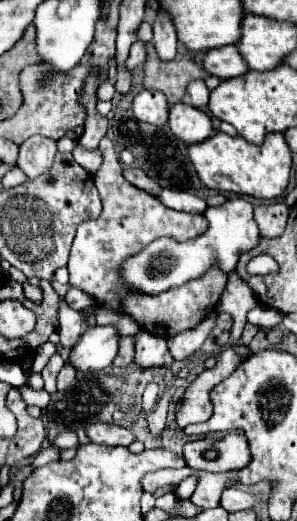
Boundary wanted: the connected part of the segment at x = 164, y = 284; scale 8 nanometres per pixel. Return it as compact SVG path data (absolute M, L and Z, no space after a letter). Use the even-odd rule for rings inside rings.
M232 198L222 206L206 210L208 230L192 240L178 242L174 238L156 238L144 250L128 256L120 266L122 284L140 294L162 294L170 288L178 288L190 280L202 278L212 266L218 266L224 274L232 274L238 258L260 244L260 230L252 216L252 204L244 198Z

